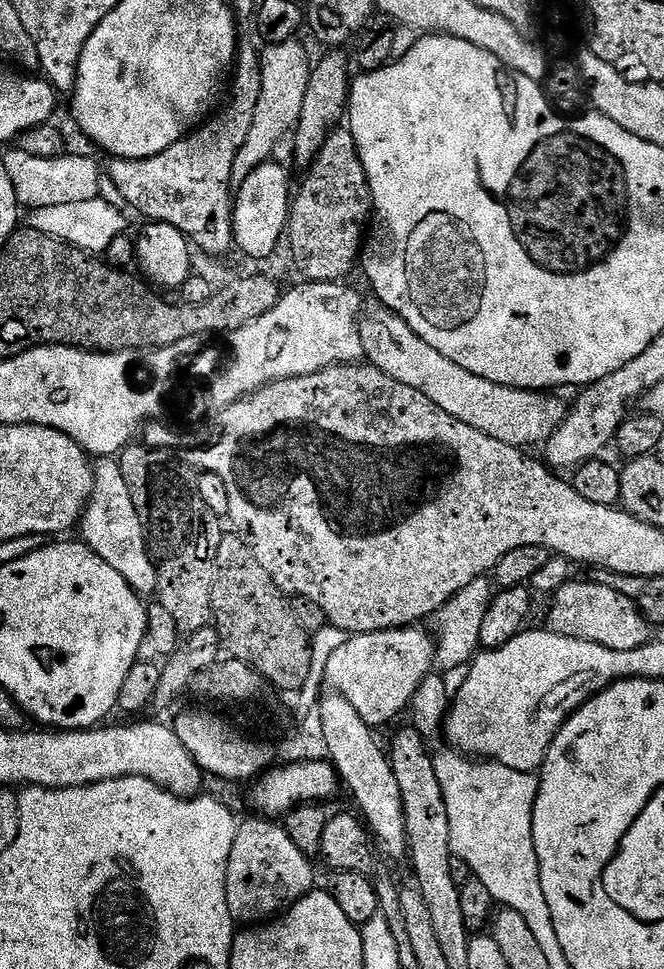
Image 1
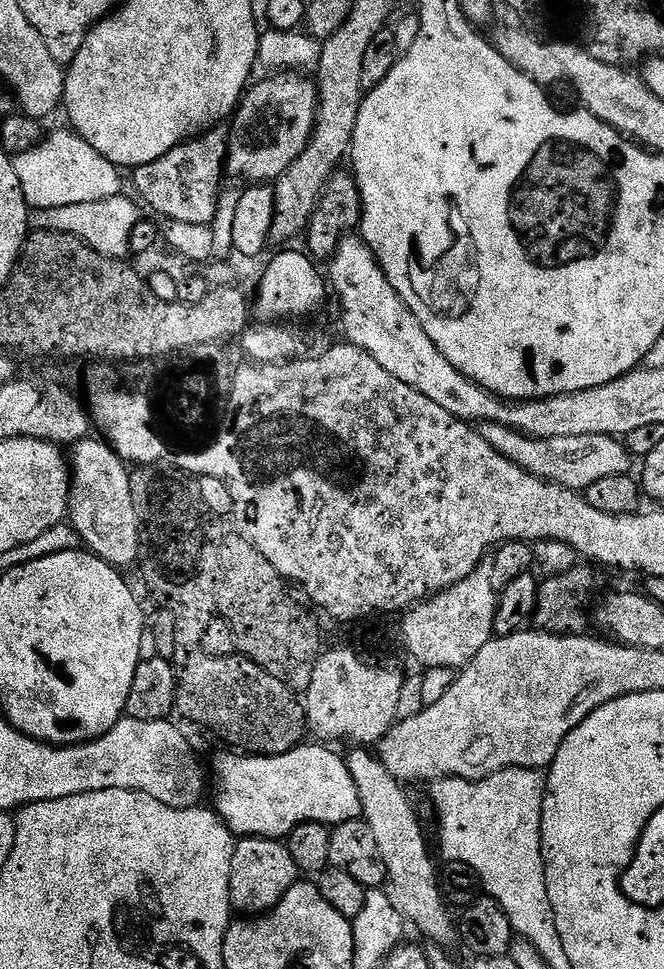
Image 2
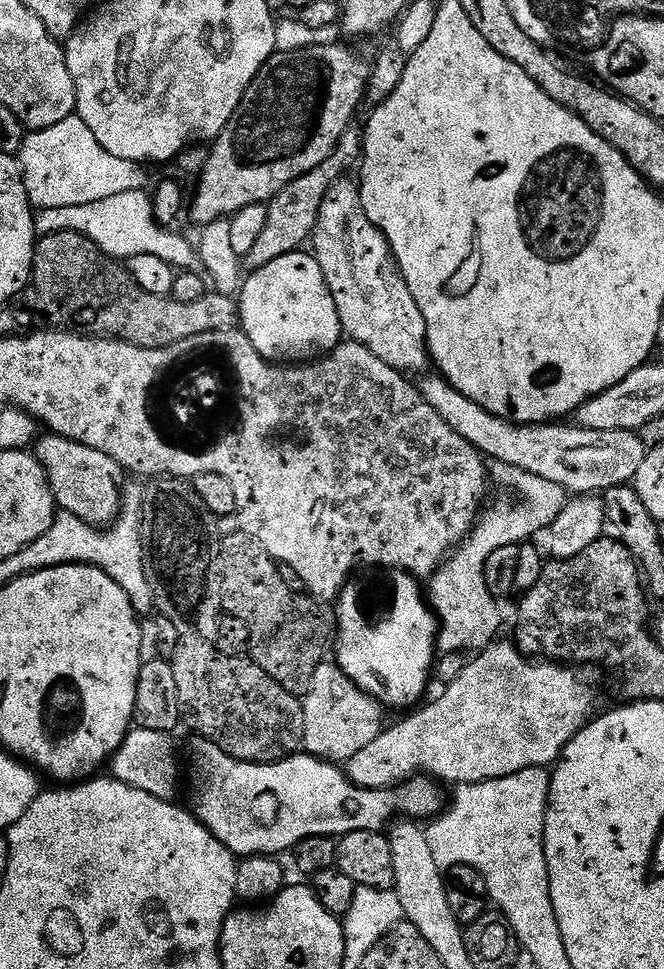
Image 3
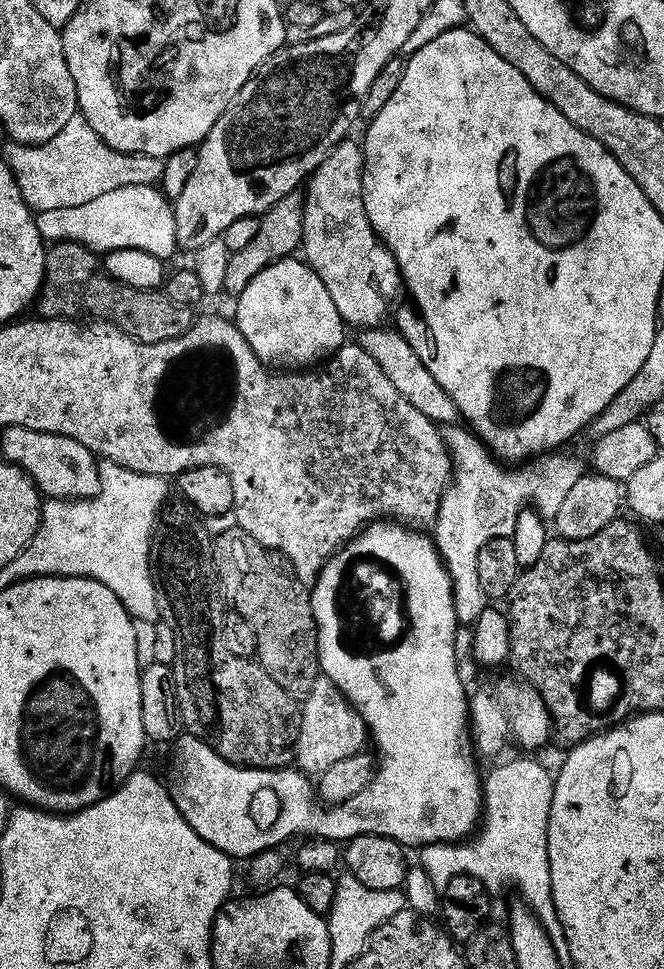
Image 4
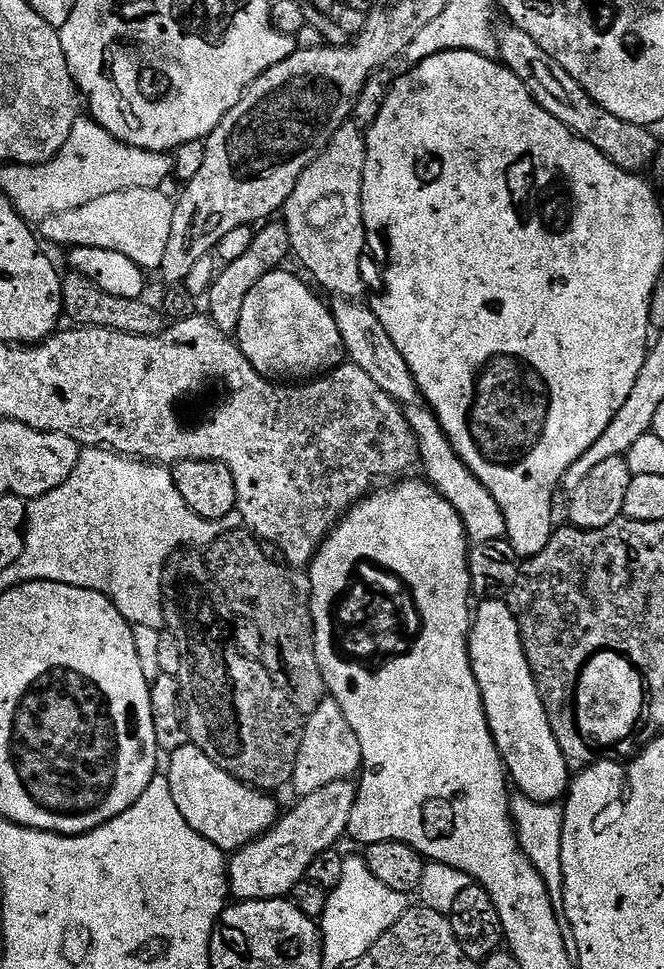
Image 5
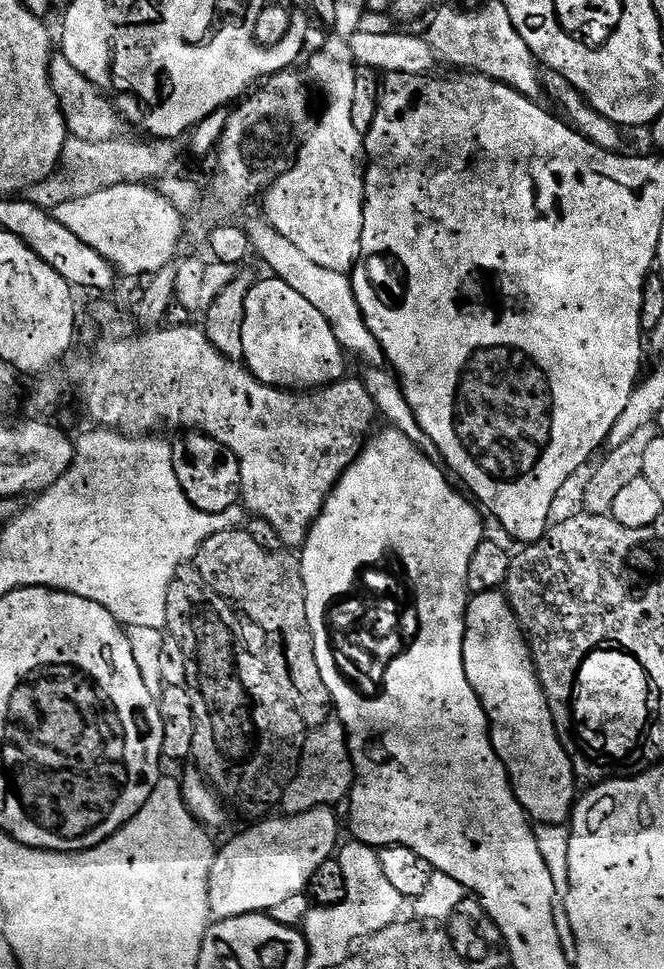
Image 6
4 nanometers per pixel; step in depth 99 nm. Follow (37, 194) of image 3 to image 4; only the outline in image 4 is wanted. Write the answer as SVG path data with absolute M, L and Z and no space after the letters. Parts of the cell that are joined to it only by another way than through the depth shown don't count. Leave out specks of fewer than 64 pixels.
M79 114L66 122L58 138L52 138L46 144L8 142L5 145L3 163L14 174L18 190L22 190L22 198L36 214L46 210L71 210L73 206L83 206L86 202L94 202L94 198L102 198L102 194L126 190L126 186L156 186L163 178L165 161L161 157L114 150L105 140L98 138L94 126L90 126L90 122L86 122L86 118Z

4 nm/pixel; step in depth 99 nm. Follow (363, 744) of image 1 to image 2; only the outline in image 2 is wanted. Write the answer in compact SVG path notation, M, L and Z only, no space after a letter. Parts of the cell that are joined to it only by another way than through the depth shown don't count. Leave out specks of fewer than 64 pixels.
M354 748L351 749L352 751L350 754L347 753L346 756L346 761L348 765L348 770L349 774L351 775L352 778L352 783L353 783L353 789L354 791L359 794L359 802L360 802L360 809L361 809L361 815L362 818L367 822L367 824L370 826L370 830L373 831L374 838L377 839L377 845L378 845L378 850L381 851L381 855L383 858L383 862L386 863L386 870L388 872L388 878L386 881L389 893L392 898L392 903L400 910L401 915L404 916L404 918L407 921L410 921L412 923L412 920L415 924L415 926L418 928L419 932L426 936L426 940L430 941L433 944L437 944L440 947L443 948L450 948L450 945L456 944L457 940L459 939L459 931L458 931L458 926L457 923L455 922L454 916L451 916L450 912L451 909L448 907L446 898L443 894L443 889L439 885L439 875L438 875L438 868L437 865L433 864L432 858L430 856L430 852L428 850L428 844L426 842L426 838L424 836L424 832L422 830L422 826L420 824L420 820L403 788L403 783L399 780L396 780L392 774L384 766L382 766L380 759L377 755L372 755L368 752L367 749L364 748Z

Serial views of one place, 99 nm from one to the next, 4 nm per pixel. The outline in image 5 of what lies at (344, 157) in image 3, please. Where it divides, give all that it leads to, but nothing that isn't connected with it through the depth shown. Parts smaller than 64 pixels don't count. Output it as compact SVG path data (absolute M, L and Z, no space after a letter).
M276 222L265 223L259 229L261 232L257 231L253 235L250 246L246 249L246 254L234 258L234 262L224 264L216 272L215 280L212 281L212 285L209 287L206 295L206 302L208 302L206 312L214 322L214 326L218 326L218 330L235 334L242 322L242 305L246 303L250 290L254 290L254 286L258 286L258 282L266 274L277 271L283 265L280 263L284 259L289 259L292 242L288 233L288 227L283 222L272 223Z

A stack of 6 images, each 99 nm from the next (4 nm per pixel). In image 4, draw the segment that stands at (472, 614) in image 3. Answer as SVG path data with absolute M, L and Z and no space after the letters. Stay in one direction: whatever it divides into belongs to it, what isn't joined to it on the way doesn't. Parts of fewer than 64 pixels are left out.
M450 424L443 429L442 435L452 455L454 479L440 503L434 539L452 579L456 616L463 625L472 626L490 606L488 595L478 582L478 554L482 554L486 542L511 538L520 517L531 509L528 508L531 504L545 521L555 521L569 493L586 475L586 468L572 456L560 456L564 454L549 454L523 466L509 466L497 460L467 427Z

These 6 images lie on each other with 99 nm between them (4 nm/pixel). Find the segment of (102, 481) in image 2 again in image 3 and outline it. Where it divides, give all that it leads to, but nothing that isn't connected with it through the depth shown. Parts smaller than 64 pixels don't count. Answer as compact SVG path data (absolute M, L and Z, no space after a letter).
M55 434L41 435L35 441L34 455L44 467L60 512L69 512L97 526L107 526L116 519L122 503L122 469L112 456Z

